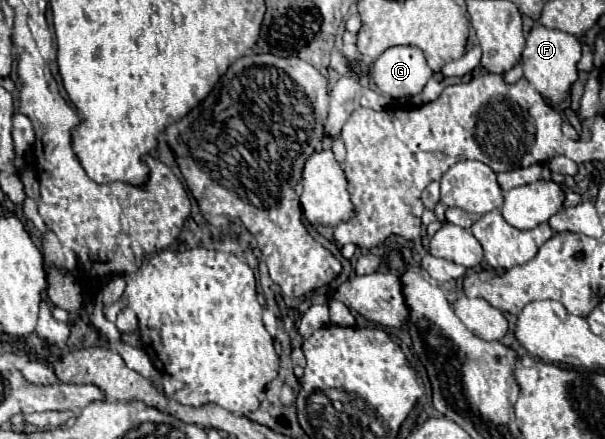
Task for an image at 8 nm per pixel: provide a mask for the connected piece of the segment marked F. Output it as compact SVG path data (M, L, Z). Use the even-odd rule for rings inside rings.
M534 25L530 29L530 33L526 35L526 49L522 53L524 77L546 99L550 99L552 103L562 103L570 93L570 85L578 77L576 63L578 63L580 55L582 55L582 47L574 35L558 31L558 29Z

